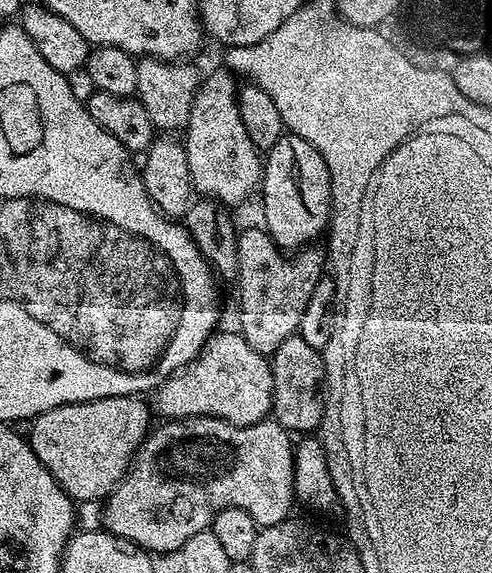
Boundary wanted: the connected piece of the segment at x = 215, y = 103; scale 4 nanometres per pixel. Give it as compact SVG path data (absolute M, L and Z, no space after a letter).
M224 70L213 71L198 82L195 101L191 101L189 124L183 128L183 146L194 192L233 209L236 203L243 202L252 191L254 194L258 190L263 174L263 155L248 137L247 125L240 116L238 80L232 70Z

